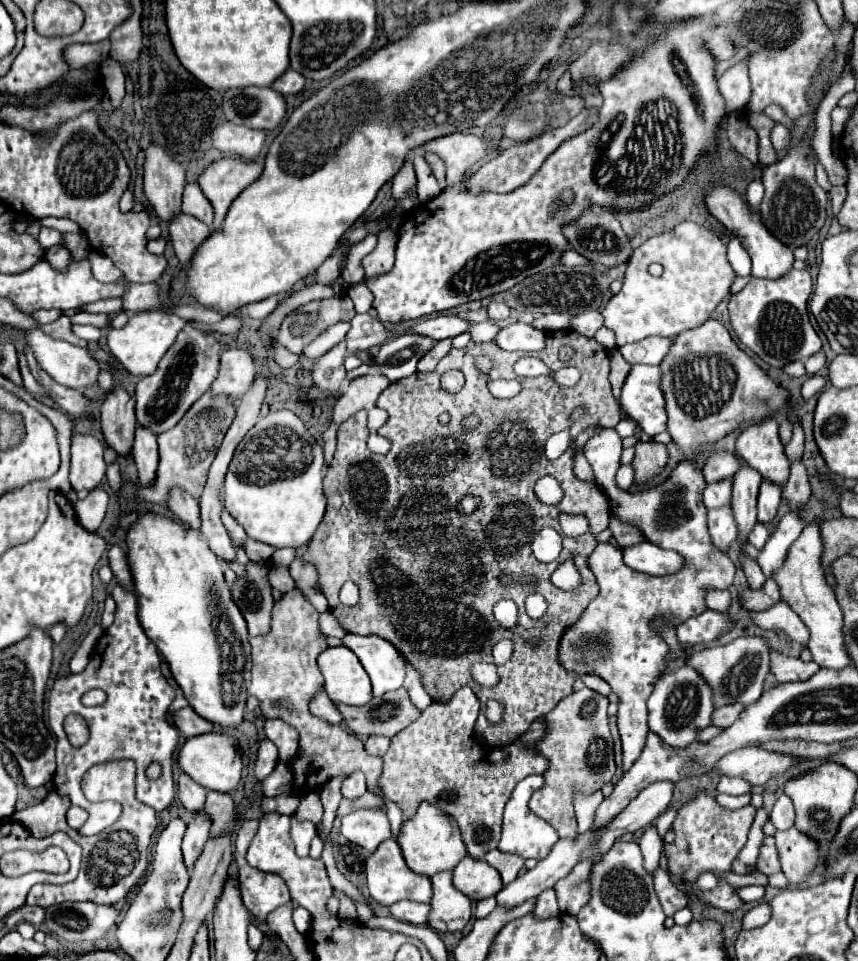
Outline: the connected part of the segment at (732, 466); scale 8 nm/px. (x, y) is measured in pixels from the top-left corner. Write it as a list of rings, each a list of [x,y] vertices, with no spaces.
[[[728,452],[710,454],[708,460],[704,462],[704,478],[706,482],[720,482],[722,478],[734,478],[738,466],[740,466],[740,458],[736,454],[728,454]]]

